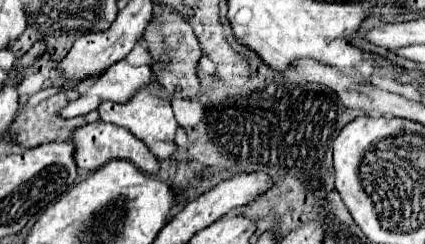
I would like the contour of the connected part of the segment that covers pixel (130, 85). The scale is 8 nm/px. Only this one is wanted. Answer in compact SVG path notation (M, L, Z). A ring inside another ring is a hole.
M125 59L117 61L83 95L79 95L75 101L69 101L67 107L59 111L59 117L71 119L71 117L87 115L89 111L95 111L101 101L123 103L151 79L153 73L149 65L135 67L129 65Z

